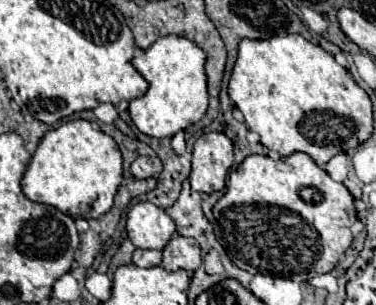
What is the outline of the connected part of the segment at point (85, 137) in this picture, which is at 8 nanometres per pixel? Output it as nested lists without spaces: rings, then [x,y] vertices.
[[[73,119],[63,123],[57,129],[51,129],[45,133],[41,143],[37,145],[29,167],[23,177],[23,193],[35,201],[45,203],[51,207],[57,207],[59,211],[71,215],[73,219],[97,219],[105,215],[113,207],[113,197],[123,181],[123,157],[113,137],[105,135],[101,129],[93,129],[93,125],[85,119]]]

